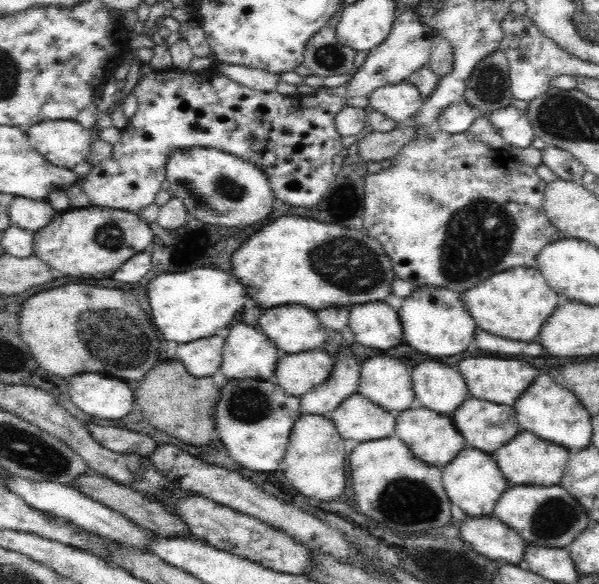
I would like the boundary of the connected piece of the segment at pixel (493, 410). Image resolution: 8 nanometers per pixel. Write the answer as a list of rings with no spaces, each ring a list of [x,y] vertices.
[[[471,396],[463,400],[449,416],[455,428],[461,433],[467,446],[485,450],[485,452],[490,454],[497,449],[501,449],[506,442],[509,442],[515,434],[519,434],[521,431],[513,406],[482,401],[480,398]]]

